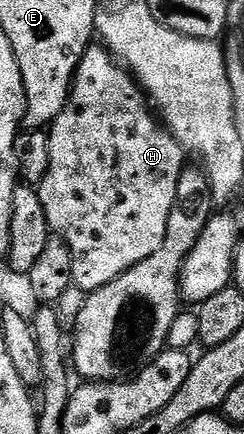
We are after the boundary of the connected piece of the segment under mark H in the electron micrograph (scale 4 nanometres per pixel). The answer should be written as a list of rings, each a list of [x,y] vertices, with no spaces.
[[[92,44],[88,46],[87,51],[85,51],[81,56],[78,68],[75,69],[75,79],[71,81],[71,97],[67,99],[67,102],[65,105],[63,105],[63,111],[58,114],[58,116],[55,118],[55,121],[52,122],[49,127],[49,133],[47,134],[47,169],[43,171],[37,182],[37,189],[41,198],[41,204],[45,208],[45,216],[49,220],[51,229],[54,231],[57,237],[59,237],[60,240],[65,243],[69,252],[71,253],[71,281],[76,287],[80,286],[80,288],[83,289],[83,292],[90,292],[96,290],[97,288],[101,288],[105,284],[109,284],[117,276],[121,276],[125,273],[126,270],[136,266],[136,264],[141,260],[145,260],[149,256],[153,256],[153,252],[159,250],[161,244],[163,243],[165,232],[167,231],[167,225],[169,224],[169,212],[173,212],[173,204],[176,202],[177,198],[177,180],[185,168],[185,161],[183,162],[183,158],[185,159],[185,151],[183,147],[180,146],[179,141],[175,138],[174,133],[172,133],[172,131],[167,128],[162,130],[159,125],[161,125],[160,119],[156,117],[156,115],[149,109],[148,99],[145,97],[143,91],[139,89],[139,83],[136,82],[134,78],[132,78],[131,71],[128,70],[126,66],[116,62],[114,56],[112,56],[112,54],[107,51],[106,46],[102,44]]]

